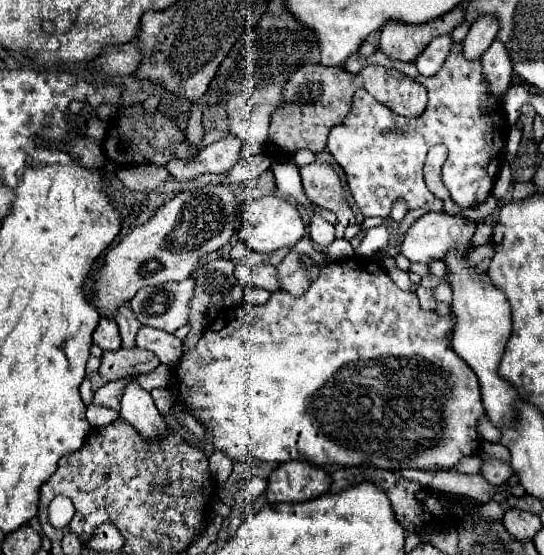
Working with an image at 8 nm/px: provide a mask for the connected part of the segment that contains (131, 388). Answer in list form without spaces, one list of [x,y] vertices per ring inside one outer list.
[[[130,378],[130,382],[124,388],[120,416],[126,422],[130,422],[144,438],[158,440],[168,432],[168,424],[164,422],[162,414],[154,406],[150,392],[146,392],[136,382],[136,378]]]

